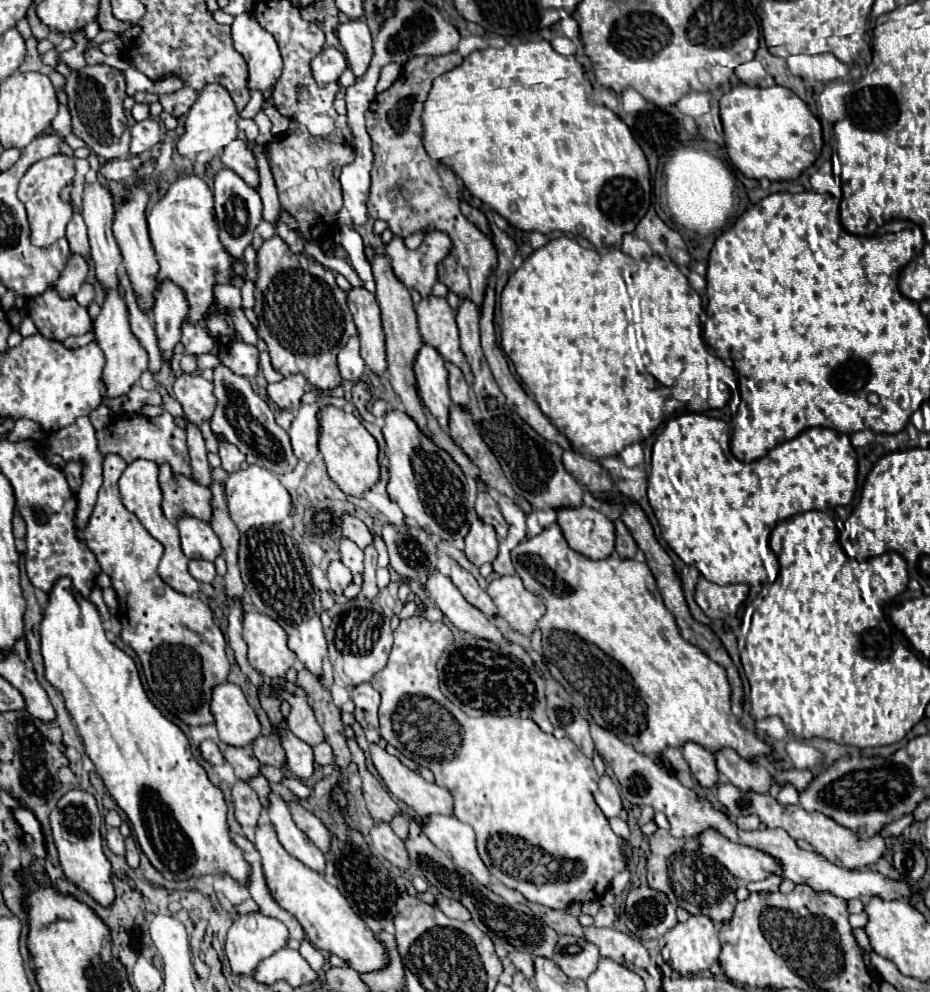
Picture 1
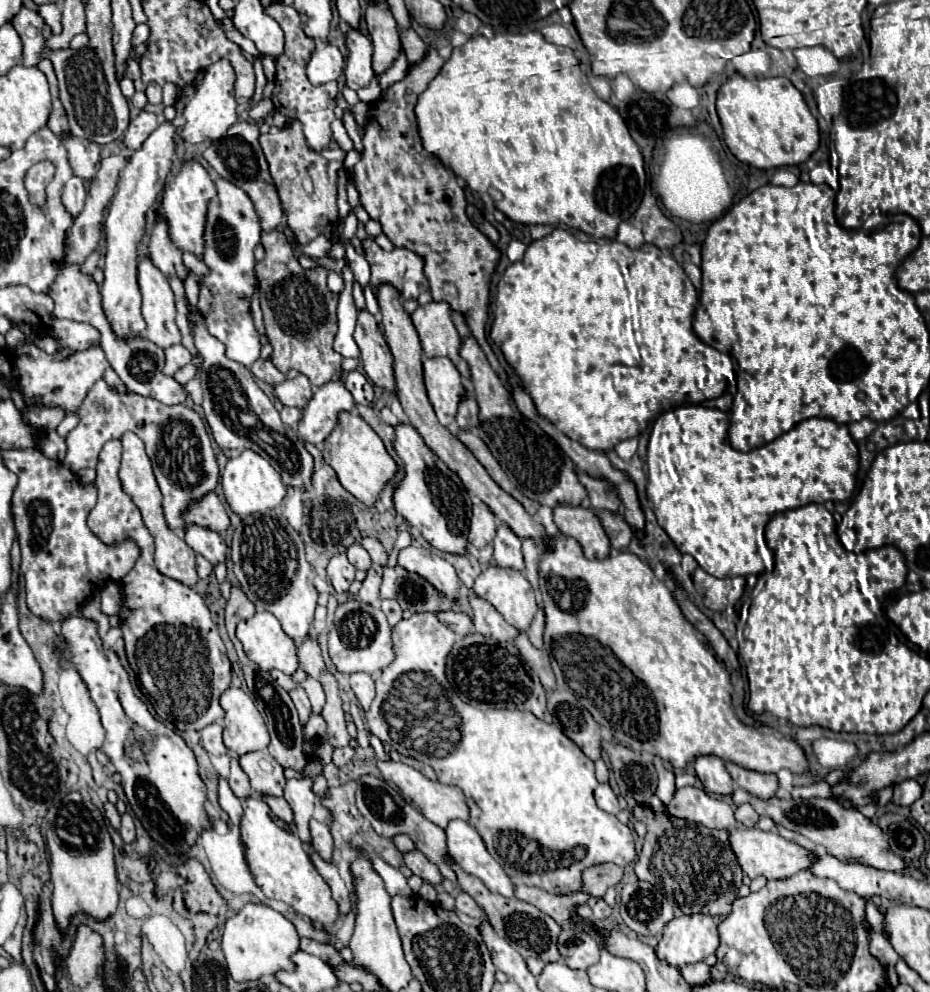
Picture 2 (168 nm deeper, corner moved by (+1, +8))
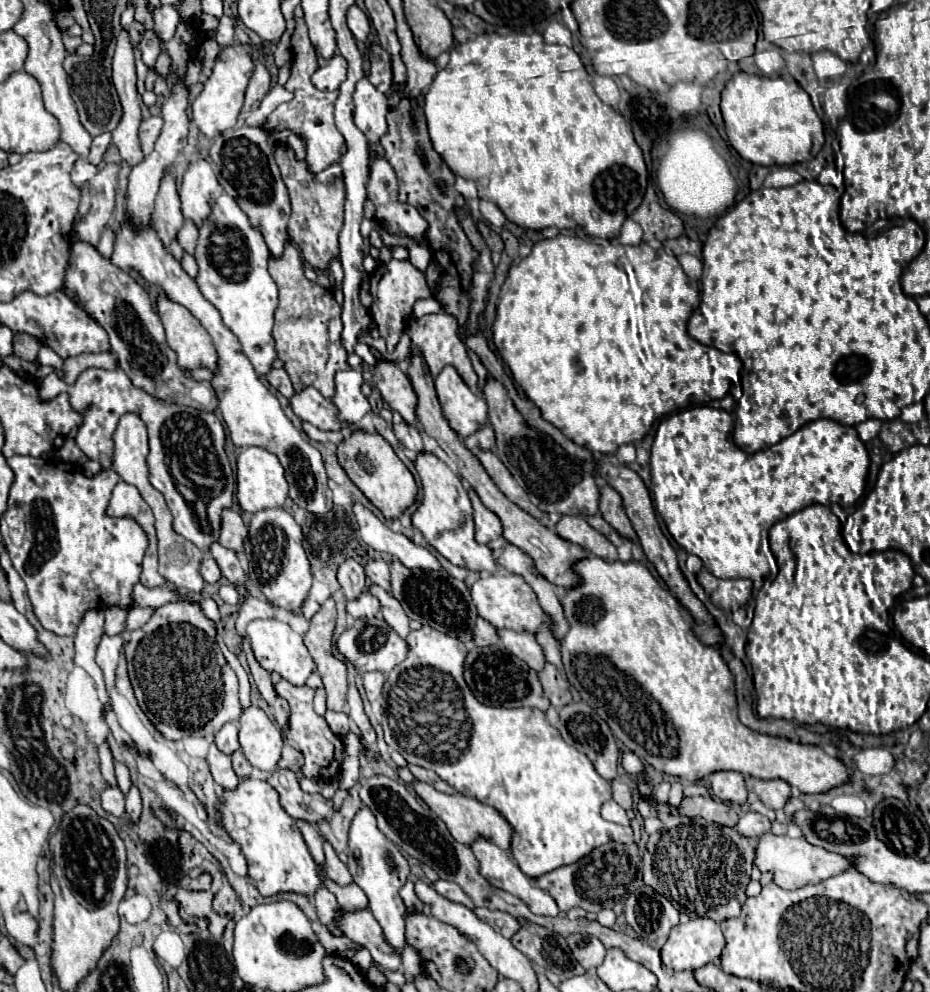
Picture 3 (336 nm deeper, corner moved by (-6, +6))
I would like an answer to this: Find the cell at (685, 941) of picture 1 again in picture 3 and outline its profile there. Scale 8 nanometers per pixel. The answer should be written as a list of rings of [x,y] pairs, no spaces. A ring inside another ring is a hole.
[[[695,918],[671,930],[669,940],[661,948],[661,960],[671,964],[673,970],[695,970],[719,958],[723,948],[721,926],[715,920]]]

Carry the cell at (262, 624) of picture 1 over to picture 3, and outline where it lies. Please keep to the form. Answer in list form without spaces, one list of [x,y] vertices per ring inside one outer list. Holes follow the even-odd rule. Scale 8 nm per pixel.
[[[269,618],[269,620],[253,620],[247,626],[247,636],[251,640],[251,648],[255,652],[257,662],[265,670],[281,674],[291,684],[297,684],[297,686],[305,684],[305,680],[309,678],[309,674],[313,672],[315,666],[313,666],[313,660],[311,660],[309,650],[303,644],[303,638],[289,624],[279,622],[275,618]]]

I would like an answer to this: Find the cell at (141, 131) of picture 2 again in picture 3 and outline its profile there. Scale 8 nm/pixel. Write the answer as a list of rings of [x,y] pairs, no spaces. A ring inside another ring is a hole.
[[[151,116],[147,120],[141,122],[141,128],[139,128],[139,140],[141,140],[141,150],[143,154],[151,154],[153,150],[153,144],[161,132],[161,126],[163,126],[163,118],[159,116]]]

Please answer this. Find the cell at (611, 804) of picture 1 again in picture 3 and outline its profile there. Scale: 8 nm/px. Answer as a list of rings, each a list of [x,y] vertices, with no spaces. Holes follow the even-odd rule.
[[[607,800],[601,808],[601,816],[609,822],[615,822],[615,824],[623,824],[623,826],[629,826],[629,818],[625,814],[625,810],[615,802],[615,800]]]

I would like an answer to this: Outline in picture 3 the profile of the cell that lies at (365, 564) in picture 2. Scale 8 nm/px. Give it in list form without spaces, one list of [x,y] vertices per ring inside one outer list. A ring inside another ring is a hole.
[[[377,558],[377,560],[365,562],[363,568],[365,568],[367,578],[371,578],[371,582],[375,582],[375,584],[383,586],[385,590],[389,590],[389,566],[387,566],[387,562]]]

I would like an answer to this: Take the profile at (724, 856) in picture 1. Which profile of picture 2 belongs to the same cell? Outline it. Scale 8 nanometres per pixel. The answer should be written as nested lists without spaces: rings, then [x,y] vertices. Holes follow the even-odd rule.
[[[738,828],[730,834],[730,842],[744,874],[750,878],[766,876],[768,880],[786,880],[792,874],[808,868],[816,858],[814,850],[808,850],[792,840],[786,840],[776,832],[764,832],[760,828]]]

